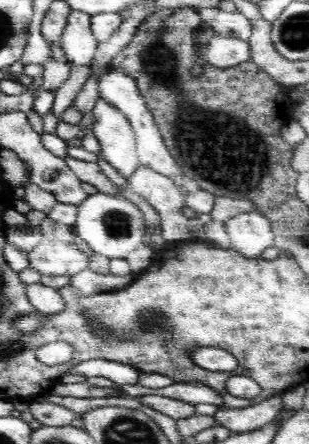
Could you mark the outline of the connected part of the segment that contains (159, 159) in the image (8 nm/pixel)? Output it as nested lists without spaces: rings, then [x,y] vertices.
[[[109,69],[105,74],[99,76],[99,84],[97,84],[100,96],[107,100],[113,107],[117,108],[131,124],[132,130],[136,135],[136,154],[139,163],[142,166],[151,168],[154,172],[163,174],[169,178],[179,174],[179,166],[175,164],[175,160],[171,157],[171,152],[165,146],[163,137],[161,137],[160,129],[157,127],[154,116],[147,109],[143,97],[139,93],[135,79],[121,71]]]

